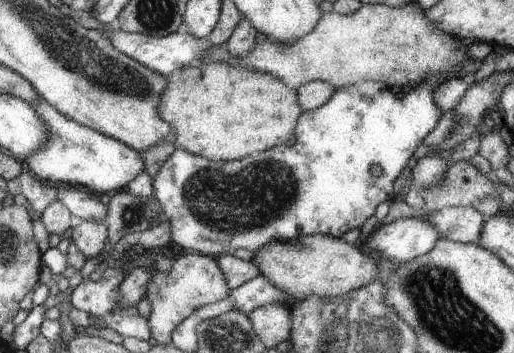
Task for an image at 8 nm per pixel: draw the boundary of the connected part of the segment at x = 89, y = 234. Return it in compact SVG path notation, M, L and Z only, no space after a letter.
M84 219L78 226L74 226L72 232L66 236L66 241L74 243L78 250L88 259L99 256L109 232L105 223L96 221L85 221Z

